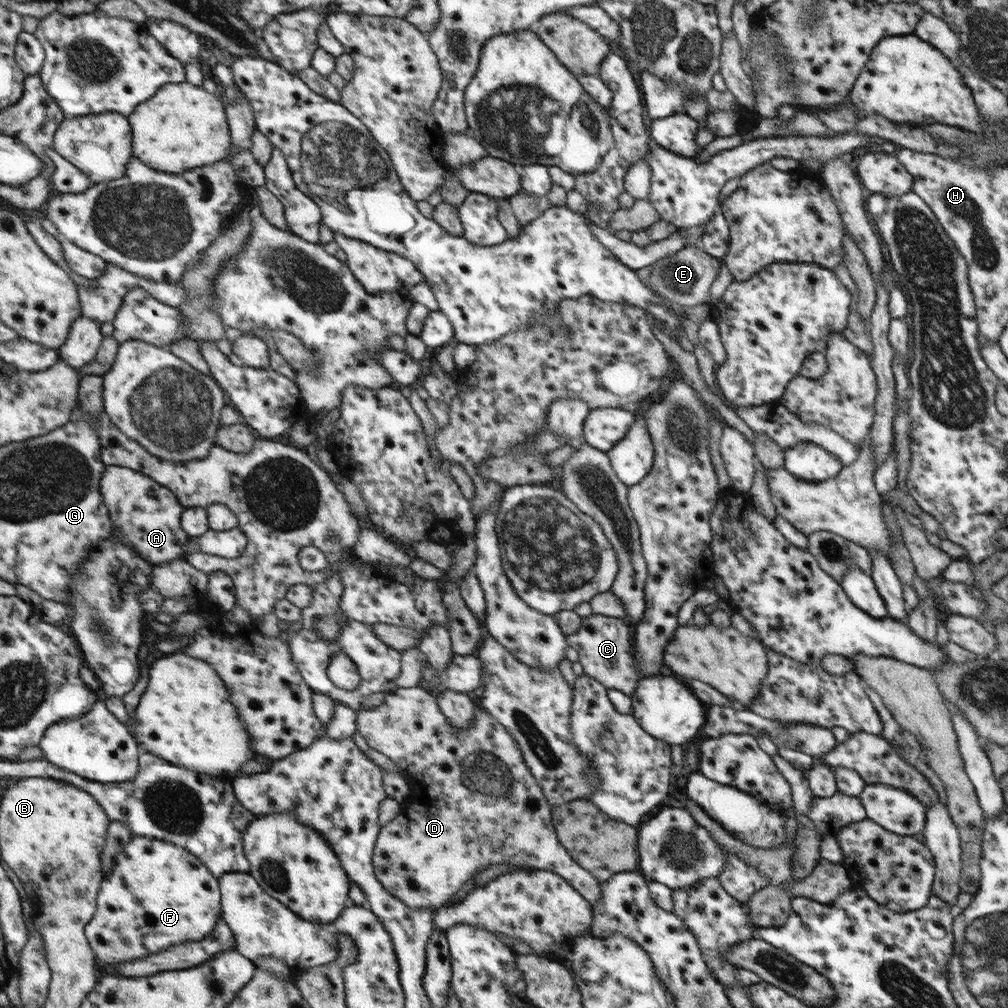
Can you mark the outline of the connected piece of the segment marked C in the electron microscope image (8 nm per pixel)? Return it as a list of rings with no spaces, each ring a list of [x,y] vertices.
[[[592,613],[582,617],[580,629],[576,635],[566,635],[566,642],[577,650],[584,675],[596,679],[604,688],[619,690],[631,697],[642,675],[632,654],[629,627],[621,618]]]

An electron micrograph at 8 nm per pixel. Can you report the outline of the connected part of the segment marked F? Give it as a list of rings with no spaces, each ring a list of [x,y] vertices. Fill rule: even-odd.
[[[136,835],[127,845],[126,850],[122,851],[118,856],[112,872],[104,881],[101,894],[99,895],[99,906],[97,915],[94,916],[87,928],[87,934],[93,949],[97,953],[101,970],[109,971],[116,963],[125,964],[134,962],[134,960],[142,960],[148,956],[158,955],[160,952],[169,950],[170,947],[178,947],[178,944],[186,944],[190,942],[198,942],[208,938],[212,932],[216,931],[220,920],[224,915],[223,892],[221,889],[221,879],[219,879],[212,871],[209,865],[200,857],[196,856],[190,849],[182,848],[180,845],[171,843],[170,841],[151,839],[150,837]]]

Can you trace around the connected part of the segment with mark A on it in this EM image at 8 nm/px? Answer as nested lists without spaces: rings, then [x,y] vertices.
[[[109,465],[102,481],[102,495],[115,523],[118,539],[130,544],[154,565],[186,559],[183,552],[192,539],[183,526],[187,508],[181,504],[173,489],[144,472],[138,472],[138,469]]]

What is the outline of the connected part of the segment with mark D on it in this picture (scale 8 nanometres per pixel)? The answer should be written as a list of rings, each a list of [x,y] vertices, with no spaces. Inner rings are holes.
[[[422,686],[398,687],[387,693],[384,704],[358,711],[358,732],[370,748],[395,762],[413,783],[411,795],[394,820],[379,830],[372,863],[382,886],[406,906],[442,908],[476,873],[494,864],[508,863],[522,868],[548,869],[565,877],[592,906],[602,906],[601,882],[582,868],[560,844],[552,822],[552,807],[537,778],[524,764],[522,750],[514,736],[482,707],[474,710],[474,724],[468,730],[450,726],[434,696]]]

